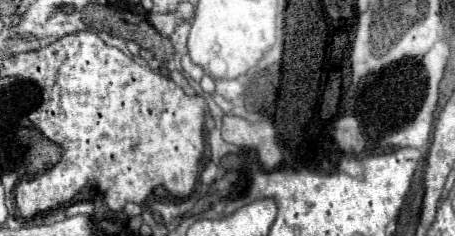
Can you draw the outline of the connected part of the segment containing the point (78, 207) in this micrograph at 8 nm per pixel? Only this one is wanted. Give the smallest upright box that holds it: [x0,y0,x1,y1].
[63,199,95,219]

